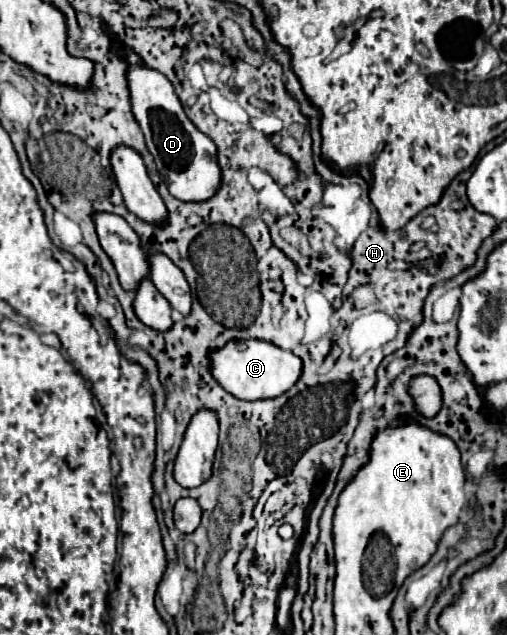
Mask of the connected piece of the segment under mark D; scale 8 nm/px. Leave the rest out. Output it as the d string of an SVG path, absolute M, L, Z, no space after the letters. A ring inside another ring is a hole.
M103 25L107 37L111 39L111 47L117 57L121 57L127 63L127 87L129 87L129 103L131 111L135 115L135 121L139 123L149 153L153 155L157 163L157 171L165 185L169 187L171 195L181 201L205 201L209 199L221 183L221 171L215 159L215 143L203 135L185 115L171 81L155 71L149 69L135 51L131 51L127 45L123 45L109 29Z

